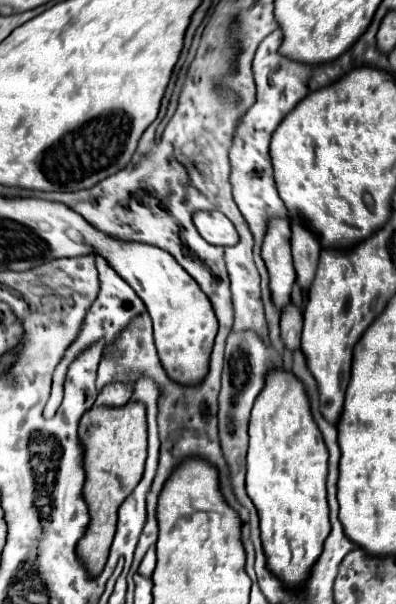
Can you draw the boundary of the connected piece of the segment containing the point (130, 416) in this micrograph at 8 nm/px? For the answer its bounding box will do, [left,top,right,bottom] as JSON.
[77,401,147,575]

